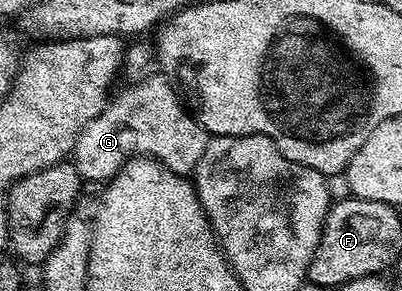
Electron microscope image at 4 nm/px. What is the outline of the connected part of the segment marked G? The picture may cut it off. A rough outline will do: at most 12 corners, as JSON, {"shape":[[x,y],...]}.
{"shape":[[165,74],[139,78],[78,134],[101,184],[135,157],[193,176],[208,132]]}

